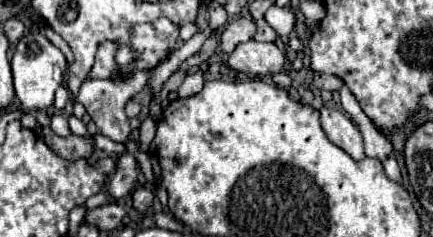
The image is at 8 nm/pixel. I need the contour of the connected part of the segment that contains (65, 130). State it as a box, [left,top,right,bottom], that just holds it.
[51,114,71,136]

